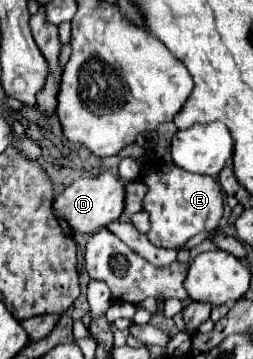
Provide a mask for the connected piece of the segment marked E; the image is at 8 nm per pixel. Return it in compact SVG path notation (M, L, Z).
M151 164L145 172L145 178L141 174L141 180L147 184L147 194L143 198L143 210L149 214L149 220L151 220L151 230L147 234L149 242L155 246L161 246L161 248L177 250L177 260L185 263L180 259L189 259L190 257L189 250L185 249L187 240L203 230L215 230L223 216L223 192L221 192L219 182L213 176L193 174L175 164Z

